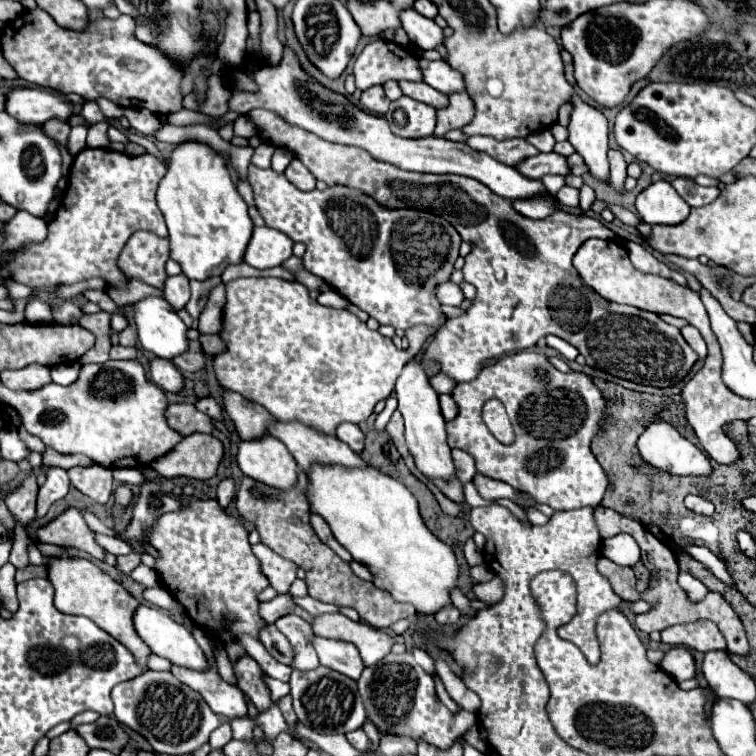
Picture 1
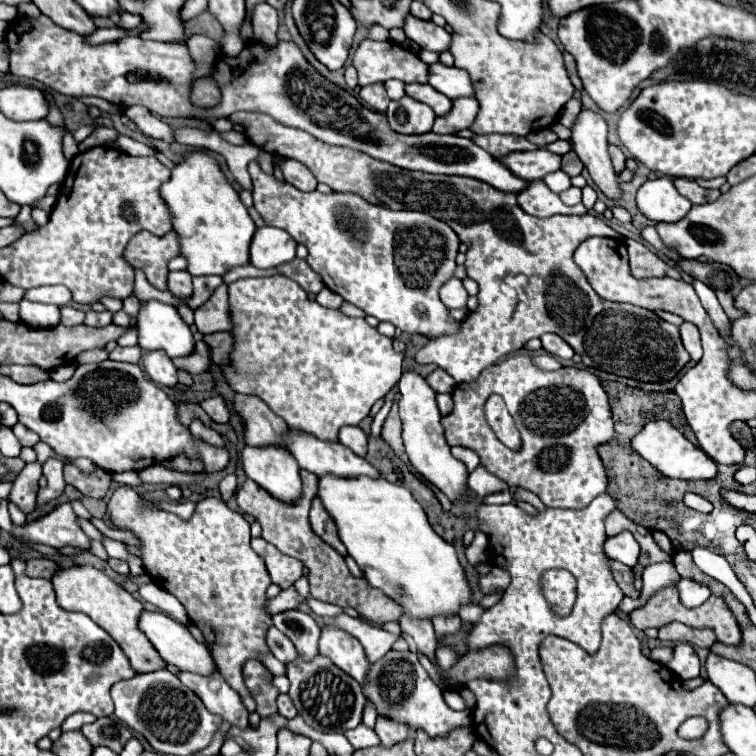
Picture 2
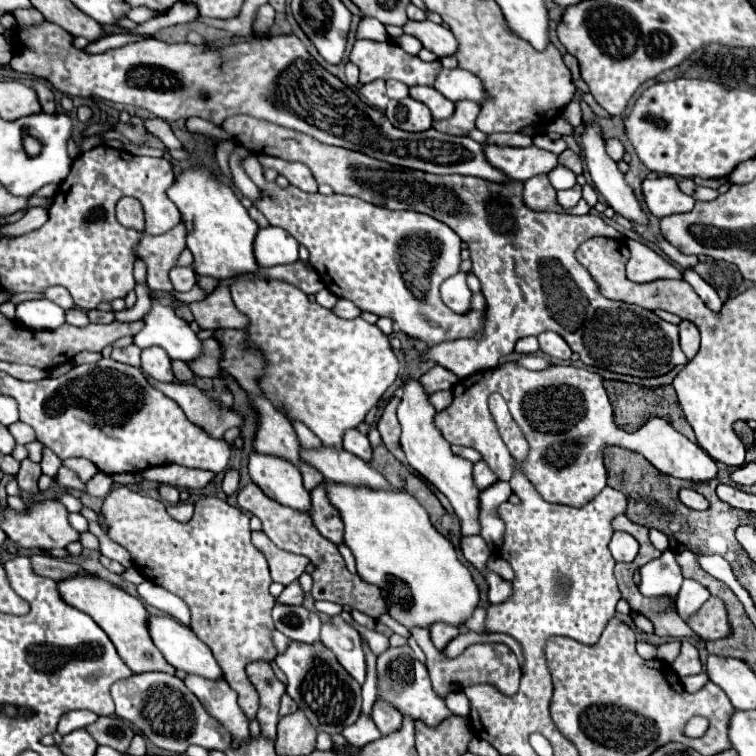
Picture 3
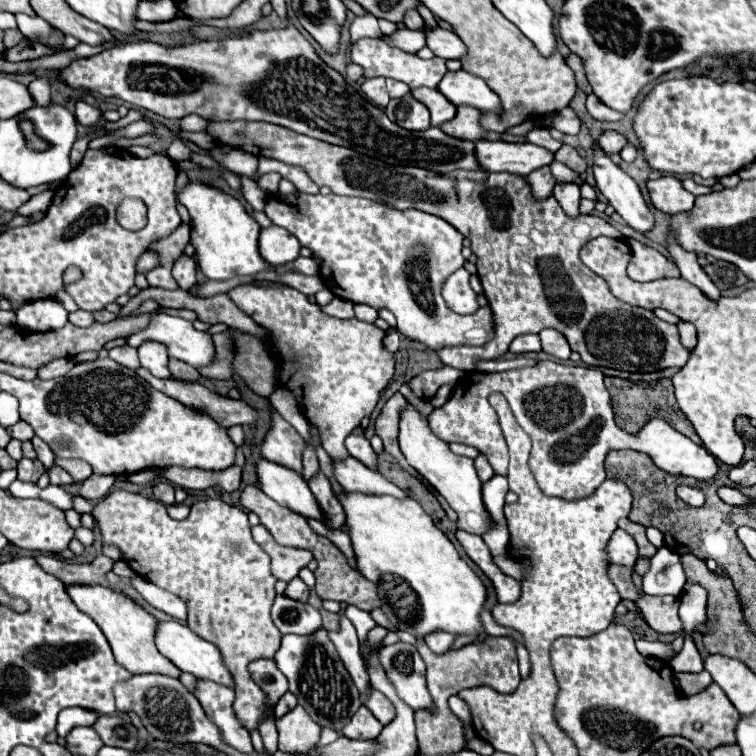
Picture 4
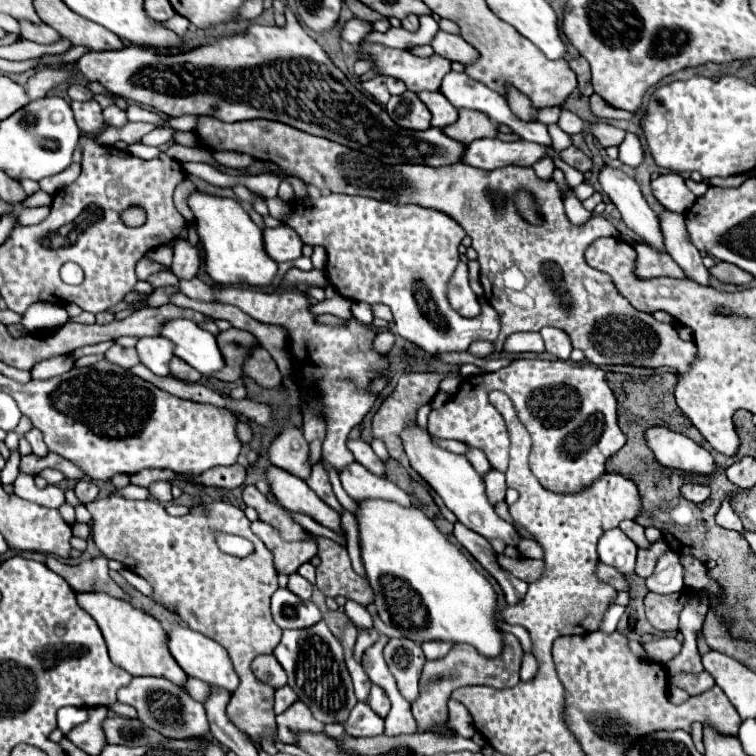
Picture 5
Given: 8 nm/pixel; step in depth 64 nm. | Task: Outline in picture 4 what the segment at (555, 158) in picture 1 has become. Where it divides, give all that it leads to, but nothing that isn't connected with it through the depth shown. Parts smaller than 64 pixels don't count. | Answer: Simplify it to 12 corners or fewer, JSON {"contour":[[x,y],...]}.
{"contour":[[476,142],[486,172],[528,176],[550,166],[546,148]]}

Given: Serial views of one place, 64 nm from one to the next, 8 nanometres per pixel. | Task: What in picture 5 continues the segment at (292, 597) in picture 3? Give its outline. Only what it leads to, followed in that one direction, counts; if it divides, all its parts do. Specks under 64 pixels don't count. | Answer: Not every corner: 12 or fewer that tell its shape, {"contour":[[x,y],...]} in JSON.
{"contour":[[300,574],[290,576],[288,588],[302,600],[310,600],[312,584]]}

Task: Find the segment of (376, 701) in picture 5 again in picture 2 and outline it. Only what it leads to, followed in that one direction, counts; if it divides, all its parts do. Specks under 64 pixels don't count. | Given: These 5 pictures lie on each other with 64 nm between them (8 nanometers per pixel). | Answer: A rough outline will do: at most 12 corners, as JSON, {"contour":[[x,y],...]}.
{"contour":[[378,718],[380,744],[390,748],[408,740],[408,728],[388,718]]}

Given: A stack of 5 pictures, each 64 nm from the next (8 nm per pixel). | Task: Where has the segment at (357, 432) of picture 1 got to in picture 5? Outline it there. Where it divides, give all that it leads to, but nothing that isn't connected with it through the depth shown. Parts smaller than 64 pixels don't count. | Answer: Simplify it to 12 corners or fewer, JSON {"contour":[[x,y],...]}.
{"contour":[[348,440],[356,462],[376,476],[384,476],[384,464],[368,442]]}

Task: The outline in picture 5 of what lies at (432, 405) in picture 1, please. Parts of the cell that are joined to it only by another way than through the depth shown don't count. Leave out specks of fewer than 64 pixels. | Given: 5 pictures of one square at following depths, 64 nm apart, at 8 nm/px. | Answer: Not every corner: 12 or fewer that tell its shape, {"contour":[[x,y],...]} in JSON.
{"contour":[[408,422],[410,466],[458,522],[514,546],[520,534],[490,506],[466,456]]}

